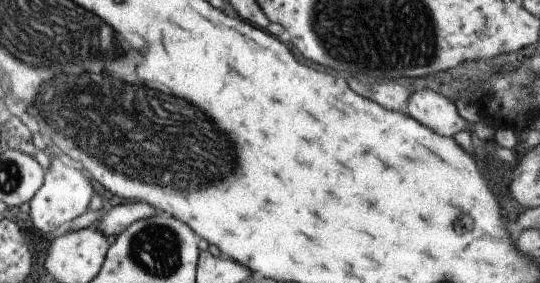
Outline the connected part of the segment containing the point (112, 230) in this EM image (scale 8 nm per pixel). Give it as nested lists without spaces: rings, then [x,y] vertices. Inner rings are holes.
[[[146,202],[117,204],[108,207],[108,211],[92,226],[98,228],[106,237],[117,236],[132,222],[151,218],[154,213],[155,209]]]

